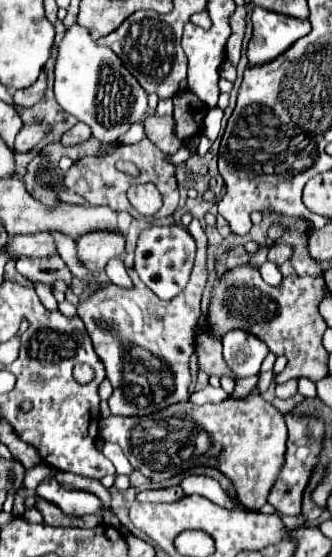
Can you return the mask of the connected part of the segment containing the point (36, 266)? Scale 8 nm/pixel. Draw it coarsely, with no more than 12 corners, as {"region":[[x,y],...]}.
{"region":[[59,254],[21,256],[16,269],[31,282],[71,286],[73,274]]}

